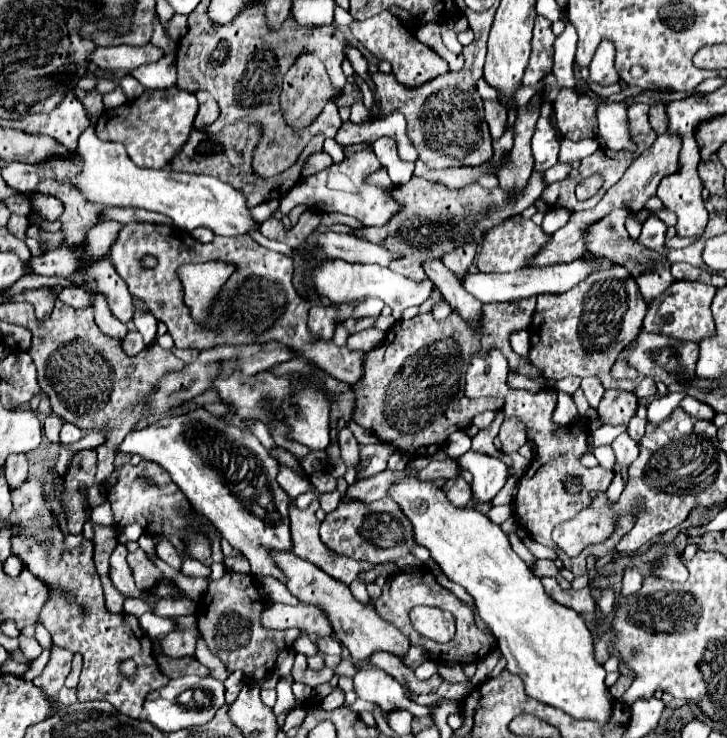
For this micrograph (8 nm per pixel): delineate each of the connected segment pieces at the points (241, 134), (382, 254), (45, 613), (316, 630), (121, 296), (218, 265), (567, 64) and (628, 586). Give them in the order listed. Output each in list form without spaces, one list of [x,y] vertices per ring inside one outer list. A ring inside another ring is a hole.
[[[237,122],[233,126],[227,126],[217,136],[209,134],[209,132],[191,132],[191,136],[189,136],[191,142],[185,144],[185,148],[191,148],[191,172],[221,176],[223,182],[231,184],[233,188],[241,190],[241,194],[245,194],[245,200],[247,200],[249,208],[253,208],[261,202],[273,200],[273,198],[275,200],[283,198],[283,194],[287,194],[301,180],[301,170],[303,170],[303,164],[307,162],[307,158],[323,152],[323,136],[321,134],[315,136],[305,146],[299,160],[291,168],[287,168],[283,174],[277,174],[275,178],[257,178],[251,170],[249,160],[251,160],[251,152],[253,152],[253,146],[257,144],[259,136],[261,136],[261,128],[257,124],[249,124],[249,122]]]
[[[331,230],[319,234],[317,248],[329,258],[341,258],[347,262],[377,262],[381,266],[389,266],[389,262],[397,258],[397,254],[391,254],[389,250],[377,244]]]
[[[61,448],[59,452],[59,458],[55,462],[55,466],[51,468],[51,476],[49,480],[31,480],[31,482],[25,482],[19,490],[13,490],[11,492],[11,498],[13,498],[13,512],[9,516],[9,522],[13,522],[13,538],[11,538],[11,552],[15,556],[21,558],[21,562],[37,576],[41,578],[51,594],[49,594],[49,600],[47,604],[43,606],[41,610],[41,616],[39,616],[39,622],[51,632],[53,636],[53,644],[55,646],[61,646],[61,648],[67,648],[71,652],[81,652],[83,654],[83,672],[81,672],[81,680],[79,680],[79,686],[77,686],[77,698],[79,702],[87,702],[92,700],[107,700],[111,702],[119,712],[123,714],[129,714],[133,718],[139,718],[141,716],[141,704],[147,696],[147,692],[151,690],[157,690],[157,688],[163,688],[167,682],[169,682],[169,676],[165,676],[159,666],[157,666],[157,660],[153,656],[153,644],[151,644],[151,638],[145,634],[145,630],[139,626],[139,620],[135,616],[129,616],[129,614],[111,614],[107,612],[105,608],[105,598],[103,598],[103,586],[101,586],[101,580],[99,580],[99,574],[95,570],[95,564],[93,564],[93,546],[89,542],[81,542],[81,546],[69,550],[65,554],[63,550],[63,532],[57,528],[57,522],[53,520],[51,516],[51,508],[47,504],[47,484],[53,486],[53,480],[63,476],[69,468],[69,460],[73,458],[75,452],[71,450],[65,450]],[[123,658],[131,658],[137,662],[137,674],[133,678],[121,678],[119,676],[119,668],[117,664],[123,660]]]
[[[299,602],[297,606],[269,604],[267,610],[261,614],[261,620],[265,628],[275,628],[275,630],[299,628],[311,638],[313,644],[317,644],[317,638],[329,636],[333,632],[323,612],[317,606],[311,606],[305,602]]]
[[[109,258],[87,266],[85,270],[77,272],[69,280],[73,282],[91,282],[91,288],[87,292],[103,292],[107,296],[107,302],[111,306],[111,312],[123,322],[129,324],[133,320],[133,304],[131,304],[131,294],[123,282],[121,276],[117,276],[113,264]]]
[[[205,262],[205,264],[183,264],[181,270],[177,270],[183,292],[185,292],[185,304],[191,308],[191,314],[197,322],[203,322],[209,310],[209,302],[217,296],[219,288],[225,284],[225,280],[233,274],[235,266],[227,262]]]
[[[565,14],[561,16],[561,20],[565,22],[565,32],[555,40],[553,48],[553,76],[557,78],[557,84],[563,88],[571,88],[577,90],[577,76],[573,72],[573,58],[575,58],[575,44],[577,44],[577,32],[575,28],[569,24],[569,20],[565,18]]]
[[[635,568],[625,570],[625,574],[623,574],[623,588],[621,588],[619,596],[625,598],[625,596],[635,594],[637,590],[641,590],[641,580],[643,580],[643,576]]]

